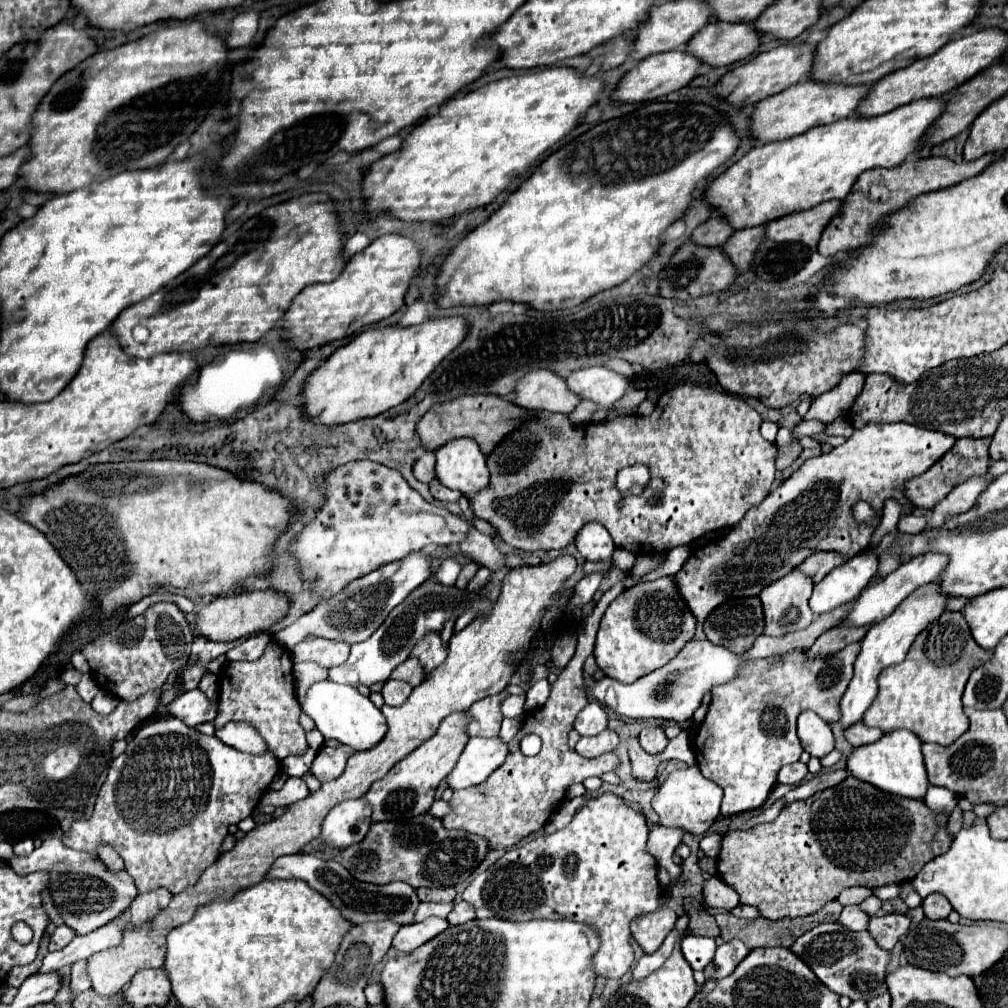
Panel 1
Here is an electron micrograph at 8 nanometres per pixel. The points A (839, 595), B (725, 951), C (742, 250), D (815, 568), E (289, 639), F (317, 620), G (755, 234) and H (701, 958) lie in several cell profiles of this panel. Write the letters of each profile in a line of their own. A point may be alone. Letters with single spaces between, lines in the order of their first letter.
A
B
C G
D
E F
H

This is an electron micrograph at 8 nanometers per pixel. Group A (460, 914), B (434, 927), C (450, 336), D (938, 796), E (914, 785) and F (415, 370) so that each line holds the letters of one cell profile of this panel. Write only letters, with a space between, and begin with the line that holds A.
A
B
C F
D
E

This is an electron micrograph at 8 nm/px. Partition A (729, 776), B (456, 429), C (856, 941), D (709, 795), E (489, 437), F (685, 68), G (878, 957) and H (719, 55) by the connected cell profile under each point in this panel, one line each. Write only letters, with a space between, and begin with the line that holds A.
A
B E
C G
D
F
H

